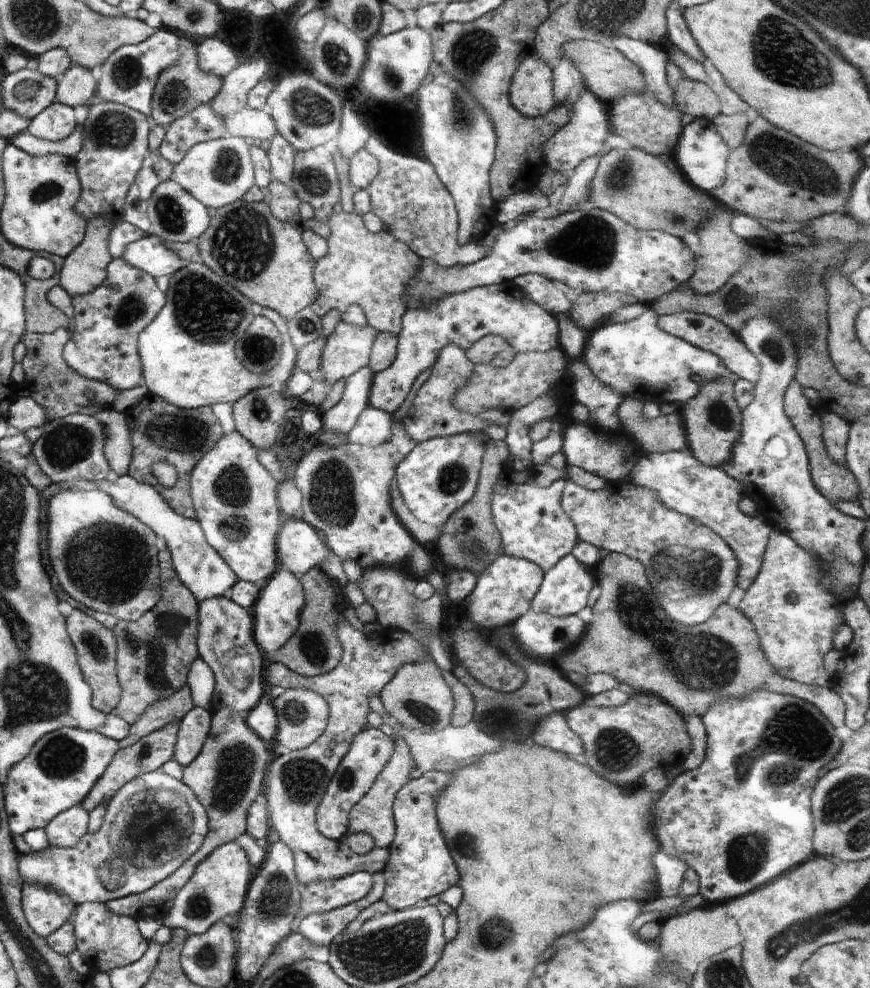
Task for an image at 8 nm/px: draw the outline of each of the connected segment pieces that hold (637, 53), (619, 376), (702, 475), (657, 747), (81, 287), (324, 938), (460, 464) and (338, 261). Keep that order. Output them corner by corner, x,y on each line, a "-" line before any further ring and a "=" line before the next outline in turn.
614,38
613,48
618,49
630,62
642,70
645,84
652,90
654,98
666,106
675,104
674,89
666,80
666,62
669,51
655,44
648,44
631,38
=
651,308
630,322
607,322
588,335
582,359
600,382
624,398
659,404
673,402
680,407
696,396
702,380
723,376
725,366
716,354
662,332
656,326
657,316
=
688,449
649,452
638,460
632,474
625,477
636,486
656,492
660,504
679,512
715,532
734,552
739,562
737,585
748,590
758,574
770,534
775,530
763,517
749,517
740,502
742,486
718,467
706,466
=
635,692
624,704
614,708
594,705
586,696
582,704
568,708
563,715
572,732
582,740
591,770
620,786
640,780
644,772
653,768
676,768
690,752
692,740
685,719
663,699
652,694
=
106,216
90,218
90,220
87,220
86,238
70,255
63,258
66,262
63,263
63,270
60,274
61,283
59,285
67,290
71,298
90,294
90,292
94,292
96,288
102,287
103,283
106,282
108,267
113,259
109,248
109,239
116,223
108,220
=
373,873
372,880
374,880
374,886
364,898
350,902
346,906
340,906
340,908
322,912
322,914
312,912
295,923
295,930
300,932
308,942
329,947
336,936
348,930
348,924
358,916
359,912
382,898
385,889
384,873
=
483,431
427,439
398,464
396,480
400,494
420,522
440,529
451,514
474,498
488,440
=
333,213
327,223
330,227
330,236
326,238
328,252
316,261
314,268
314,281
319,295
309,307
322,318
331,310
344,314
350,304
358,304
364,311
368,325
397,337
402,315
407,309
404,292
407,283
420,268
421,258
408,248
408,244
394,238
385,229
370,232
358,213

